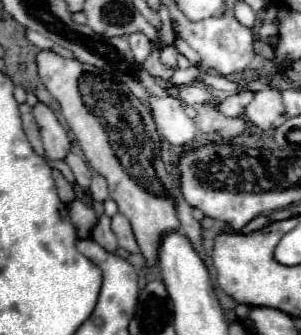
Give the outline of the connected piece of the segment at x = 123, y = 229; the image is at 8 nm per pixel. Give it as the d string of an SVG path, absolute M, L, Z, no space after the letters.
M117 213L113 217L113 221L111 221L111 229L113 229L113 233L119 239L119 247L127 249L129 253L139 253L139 245L137 245L135 237L133 237L133 231L131 231L131 225L129 225L127 217L123 217L121 213Z

